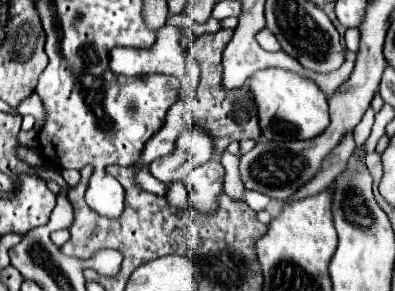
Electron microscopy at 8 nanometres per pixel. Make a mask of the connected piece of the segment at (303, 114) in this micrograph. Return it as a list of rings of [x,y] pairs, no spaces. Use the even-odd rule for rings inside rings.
[[[266,68],[256,72],[248,80],[248,90],[258,104],[260,128],[264,138],[268,140],[308,140],[320,136],[328,124],[328,98],[318,86],[302,76],[294,76],[294,72],[284,72],[280,68]],[[274,118],[276,118],[276,134],[274,134]]]

